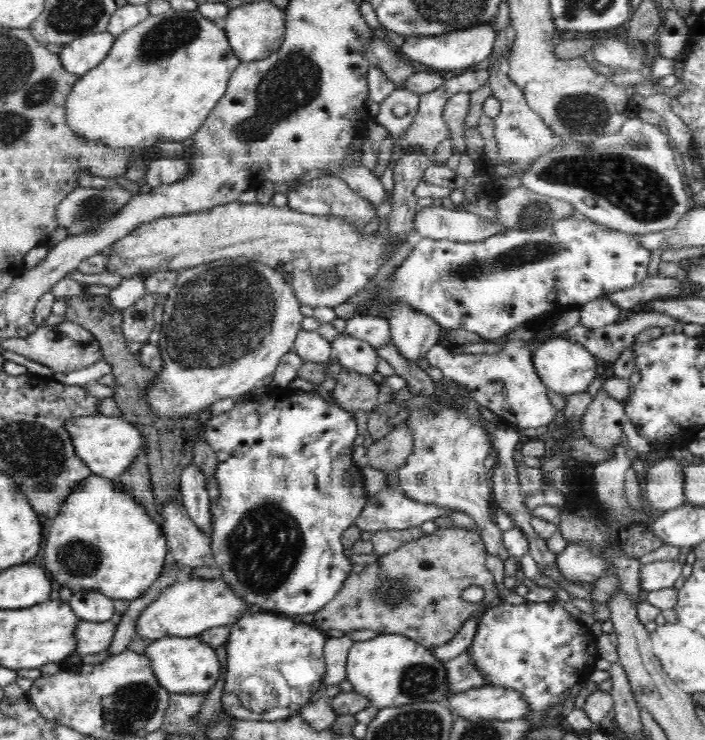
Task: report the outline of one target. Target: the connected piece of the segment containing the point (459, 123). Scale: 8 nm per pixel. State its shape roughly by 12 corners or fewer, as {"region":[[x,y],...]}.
{"region":[[457,93],[442,112],[453,150],[467,154],[470,94]]}

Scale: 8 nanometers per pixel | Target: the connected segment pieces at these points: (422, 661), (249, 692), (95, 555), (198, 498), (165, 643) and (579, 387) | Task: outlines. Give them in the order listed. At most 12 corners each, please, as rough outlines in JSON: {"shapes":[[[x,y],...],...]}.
{"shapes":[[[355,642],[345,680],[378,709],[452,695],[424,645]],[[259,610],[226,644],[225,713],[295,715],[324,683],[326,632]],[[83,480],[42,556],[73,594],[130,601],[166,568],[161,525]],[[198,465],[182,472],[181,500],[202,532],[212,532],[207,476]],[[168,636],[146,650],[170,693],[208,692],[220,676],[212,648]],[[570,339],[533,351],[547,388],[564,396],[587,390],[596,357]]]}

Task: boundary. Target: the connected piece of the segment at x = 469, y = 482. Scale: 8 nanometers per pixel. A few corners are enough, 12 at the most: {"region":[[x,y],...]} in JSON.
{"region":[[416,398],[412,454],[412,500],[468,513],[487,553],[511,554],[490,513],[492,451],[475,400],[464,414]]}

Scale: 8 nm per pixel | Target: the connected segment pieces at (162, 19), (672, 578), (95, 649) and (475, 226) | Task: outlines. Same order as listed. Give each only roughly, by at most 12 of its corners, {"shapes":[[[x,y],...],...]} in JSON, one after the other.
{"shapes":[[[197,9],[119,34],[66,98],[82,139],[194,137],[240,63]],[[678,559],[641,566],[642,593],[674,586],[682,576]],[[78,621],[76,650],[69,656],[106,651],[116,627],[108,622]],[[418,208],[418,238],[482,241],[504,230],[467,210]]]}

